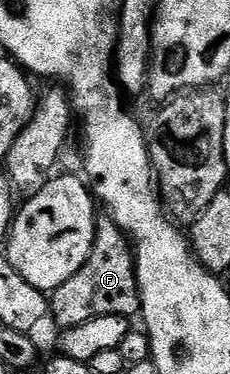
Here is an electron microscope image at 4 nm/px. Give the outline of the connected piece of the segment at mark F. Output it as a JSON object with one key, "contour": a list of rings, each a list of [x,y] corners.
{"contour":[[[100,218],[96,221],[96,236],[92,242],[86,262],[74,278],[62,282],[56,291],[50,296],[50,320],[51,323],[60,324],[61,329],[73,328],[82,322],[90,322],[94,318],[103,316],[122,316],[125,318],[135,317],[140,311],[140,291],[136,286],[136,263],[134,252],[130,242],[117,224],[107,218]]]}

